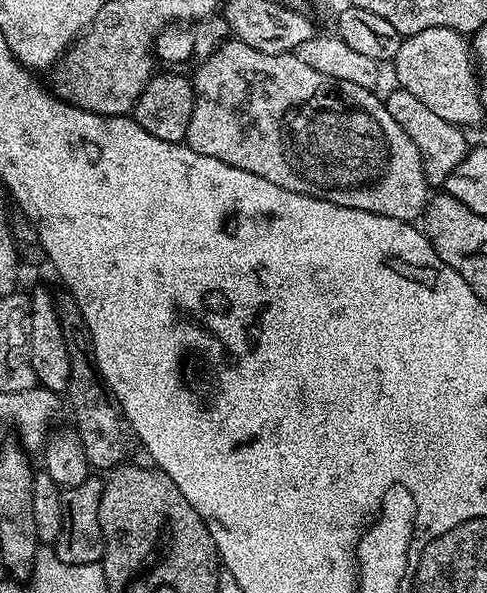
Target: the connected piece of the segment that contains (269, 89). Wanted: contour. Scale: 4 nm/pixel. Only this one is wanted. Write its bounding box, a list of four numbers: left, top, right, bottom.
[186,39,430,223]

